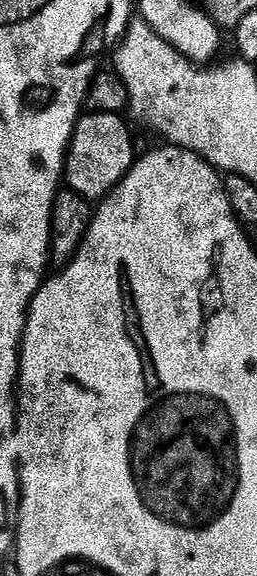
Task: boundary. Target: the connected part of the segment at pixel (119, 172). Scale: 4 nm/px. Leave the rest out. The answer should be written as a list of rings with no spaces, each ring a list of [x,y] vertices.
[[[85,113],[77,120],[77,128],[69,142],[69,154],[65,156],[63,179],[68,190],[79,193],[87,200],[100,201],[125,180],[125,175],[133,168],[135,158],[132,151],[134,132],[129,131],[128,125],[123,120],[121,115],[111,113]]]

